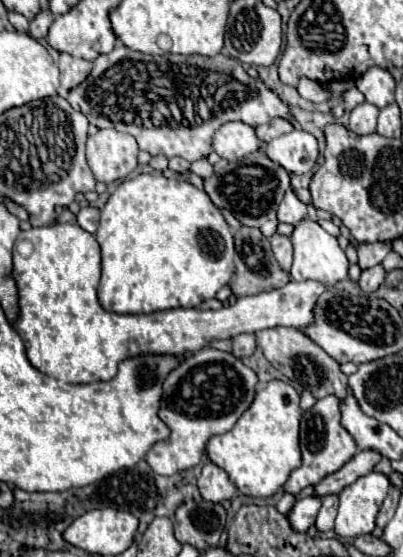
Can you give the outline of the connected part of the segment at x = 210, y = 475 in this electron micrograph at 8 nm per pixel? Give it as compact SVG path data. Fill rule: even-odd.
M211 461L205 463L205 467L197 479L197 487L199 487L203 499L211 501L211 503L231 501L231 497L235 495L235 487L233 487L233 481L229 479L229 475L225 475L225 471Z

